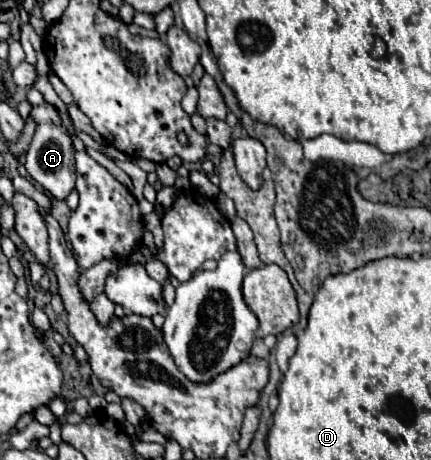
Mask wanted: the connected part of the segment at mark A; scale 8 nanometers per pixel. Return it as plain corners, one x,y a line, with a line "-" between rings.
50,104
34,106
30,116
38,122
38,130
26,154
26,162
24,162
26,172
34,178
34,182
38,182
52,196
52,200
66,200
68,194
74,190
74,180
76,180
74,146
68,136
68,130
62,126
58,112

